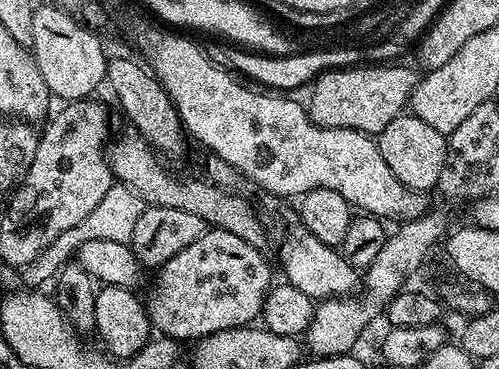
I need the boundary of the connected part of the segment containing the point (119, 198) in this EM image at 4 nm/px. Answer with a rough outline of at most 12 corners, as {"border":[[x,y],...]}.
{"border":[[111,184],[77,227],[61,231],[22,284],[43,287],[89,239],[130,242],[145,202]]}

